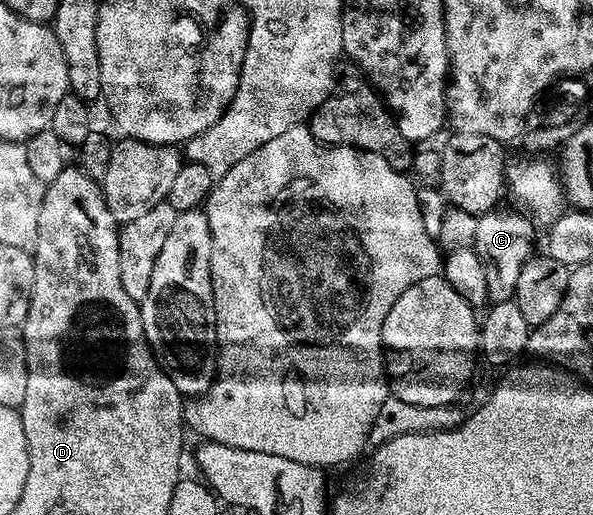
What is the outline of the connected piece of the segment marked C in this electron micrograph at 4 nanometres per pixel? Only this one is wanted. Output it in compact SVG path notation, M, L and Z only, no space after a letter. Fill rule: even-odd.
M497 208L478 217L478 229L474 231L472 249L478 252L482 268L486 268L486 292L489 303L511 302L518 288L518 275L533 257L532 237L538 233L531 218L519 209L504 210Z

